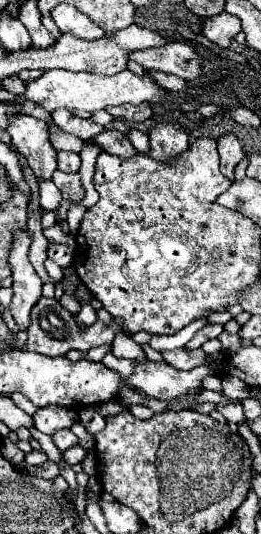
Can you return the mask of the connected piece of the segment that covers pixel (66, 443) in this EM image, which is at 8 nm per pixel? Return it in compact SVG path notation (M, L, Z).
M70 429L56 431L56 433L52 435L52 439L54 439L54 443L56 443L56 447L58 447L60 451L66 451L66 449L70 449L70 447L74 447L74 445L78 443L78 437L76 437Z

